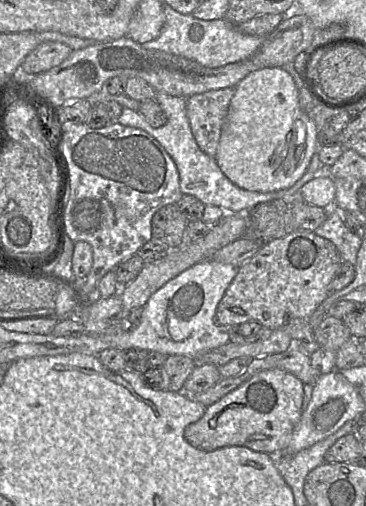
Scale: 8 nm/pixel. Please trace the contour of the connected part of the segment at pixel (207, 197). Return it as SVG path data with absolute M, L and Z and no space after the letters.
M156 91L155 100L165 111L168 121L158 128L152 127L140 112L124 108L117 122L124 125L142 129L152 135L167 151L176 164L180 178L180 189L183 195L192 195L204 205L202 220L213 225L226 213L246 213L260 203L283 199L286 202L295 202L299 197L299 191L303 185L316 176L331 177L330 168L323 165L317 154L312 157L306 173L291 187L279 191L261 193L242 189L233 184L221 171L215 158L208 156L198 146L187 117L187 98L173 96L165 92Z

